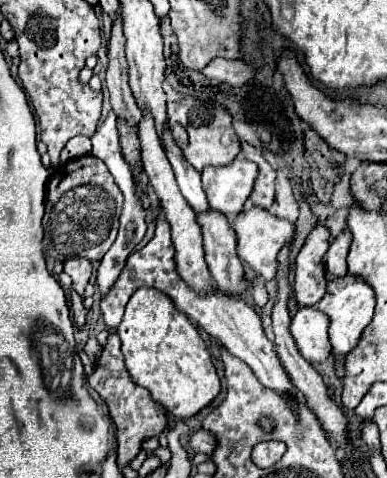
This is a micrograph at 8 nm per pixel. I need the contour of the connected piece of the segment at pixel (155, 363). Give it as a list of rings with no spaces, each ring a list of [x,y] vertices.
[[[141,287],[133,293],[117,333],[123,343],[121,351],[131,379],[145,387],[153,401],[161,403],[177,419],[197,415],[219,395],[221,381],[203,337],[189,319],[183,319],[173,301],[159,289]]]

